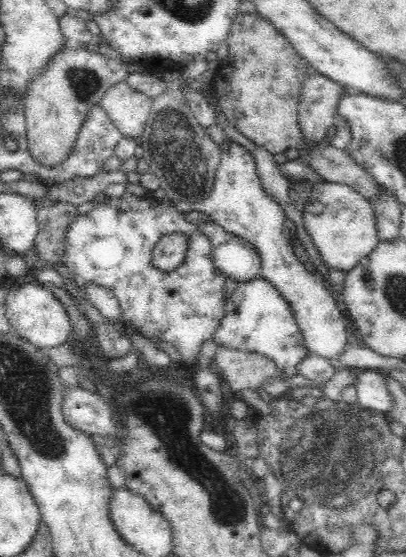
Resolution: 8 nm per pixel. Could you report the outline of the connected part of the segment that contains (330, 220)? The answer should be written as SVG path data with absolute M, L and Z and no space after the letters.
M325 180L314 183L302 215L304 227L313 244L317 247L323 262L331 268L347 272L371 254L380 241L373 205L345 184Z

